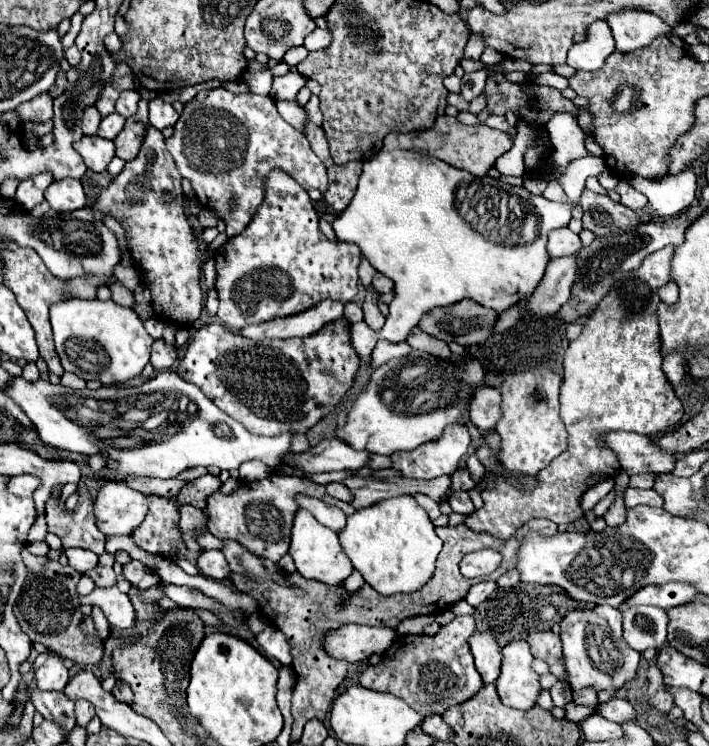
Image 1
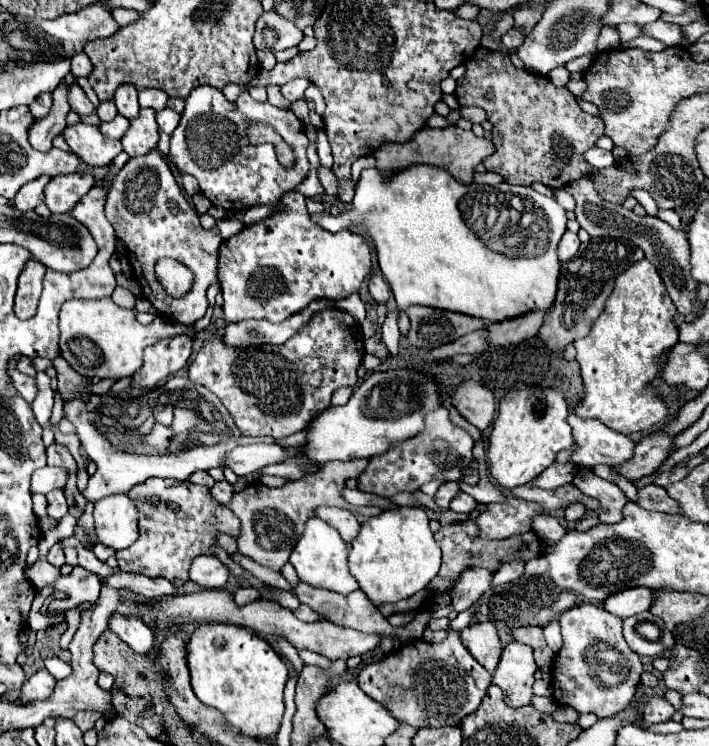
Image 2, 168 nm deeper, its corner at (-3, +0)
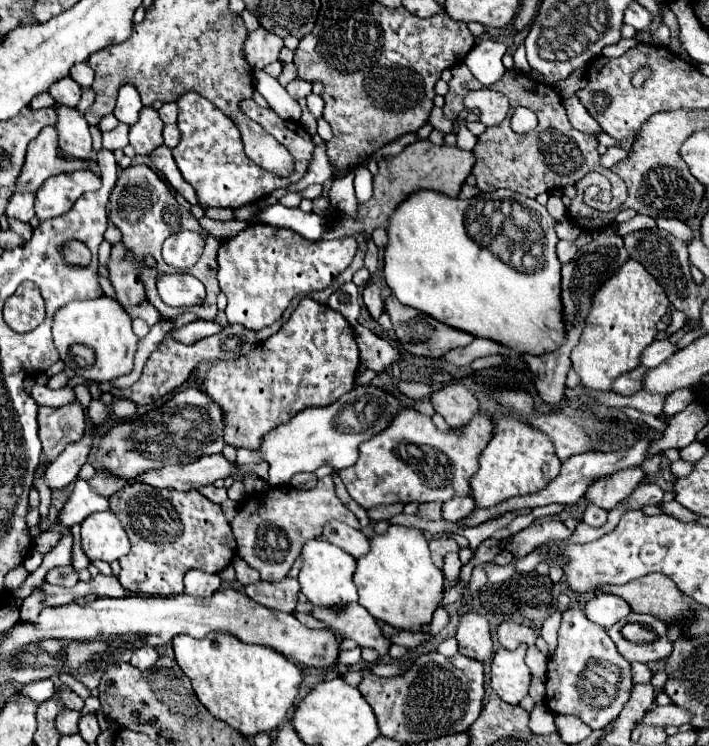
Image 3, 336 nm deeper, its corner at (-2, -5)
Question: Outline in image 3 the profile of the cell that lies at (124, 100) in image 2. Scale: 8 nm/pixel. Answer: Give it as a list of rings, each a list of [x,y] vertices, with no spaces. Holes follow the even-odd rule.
[[[125,84],[121,90],[119,90],[119,96],[117,96],[117,106],[115,106],[115,118],[119,122],[125,122],[125,124],[135,124],[137,122],[137,116],[139,116],[139,110],[143,108],[141,104],[141,98],[137,94],[137,90],[131,86],[131,84]]]

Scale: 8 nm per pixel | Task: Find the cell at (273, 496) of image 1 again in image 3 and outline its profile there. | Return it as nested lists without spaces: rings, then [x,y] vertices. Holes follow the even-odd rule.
[[[333,474],[321,478],[313,490],[271,488],[259,494],[249,494],[231,522],[233,534],[237,538],[237,554],[249,566],[259,570],[263,580],[269,582],[283,580],[291,570],[293,562],[297,560],[303,540],[319,538],[323,524],[333,518],[353,528],[359,528],[357,516],[351,510],[347,510],[335,496]]]

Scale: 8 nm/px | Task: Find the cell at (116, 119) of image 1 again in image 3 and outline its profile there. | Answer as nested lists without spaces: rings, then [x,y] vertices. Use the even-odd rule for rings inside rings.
[[[119,124],[115,130],[103,132],[103,148],[107,148],[107,150],[125,148],[129,144],[127,142],[127,134],[129,134],[129,126],[127,124]]]

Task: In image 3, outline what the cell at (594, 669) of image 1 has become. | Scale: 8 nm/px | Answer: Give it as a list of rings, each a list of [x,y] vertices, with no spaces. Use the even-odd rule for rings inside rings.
[[[569,608],[561,618],[559,644],[549,660],[545,686],[545,702],[555,714],[573,714],[593,730],[601,730],[619,716],[631,696],[631,664],[617,654],[617,648],[613,646],[613,640],[605,628],[589,622],[583,610]]]

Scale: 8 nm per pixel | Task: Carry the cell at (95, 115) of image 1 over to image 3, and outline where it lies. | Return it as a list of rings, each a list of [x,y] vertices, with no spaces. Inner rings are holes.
[[[61,78],[61,82],[55,82],[51,86],[49,94],[55,98],[57,104],[63,104],[63,106],[69,106],[69,108],[75,108],[81,100],[81,88],[71,78]]]

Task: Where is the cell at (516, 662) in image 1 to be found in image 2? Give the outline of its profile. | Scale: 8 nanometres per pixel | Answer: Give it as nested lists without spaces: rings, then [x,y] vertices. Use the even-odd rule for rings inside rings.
[[[510,641],[500,657],[498,669],[494,671],[492,683],[504,691],[504,701],[510,707],[530,705],[534,685],[536,663],[528,645]]]

